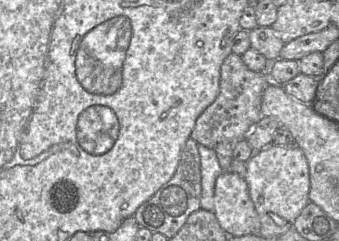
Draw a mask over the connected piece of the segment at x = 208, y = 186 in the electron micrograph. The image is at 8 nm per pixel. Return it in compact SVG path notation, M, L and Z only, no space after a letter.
M198 144L201 170L201 209L214 211L214 193L217 178L224 170L221 168L214 149Z

